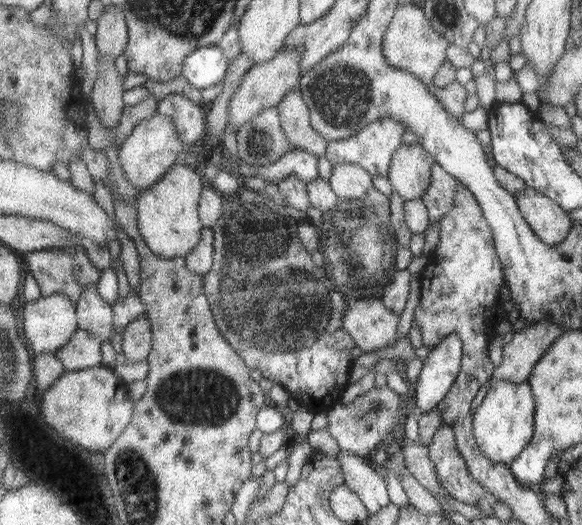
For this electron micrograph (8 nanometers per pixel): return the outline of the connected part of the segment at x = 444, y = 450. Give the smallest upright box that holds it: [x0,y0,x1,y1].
[430,425,493,507]

